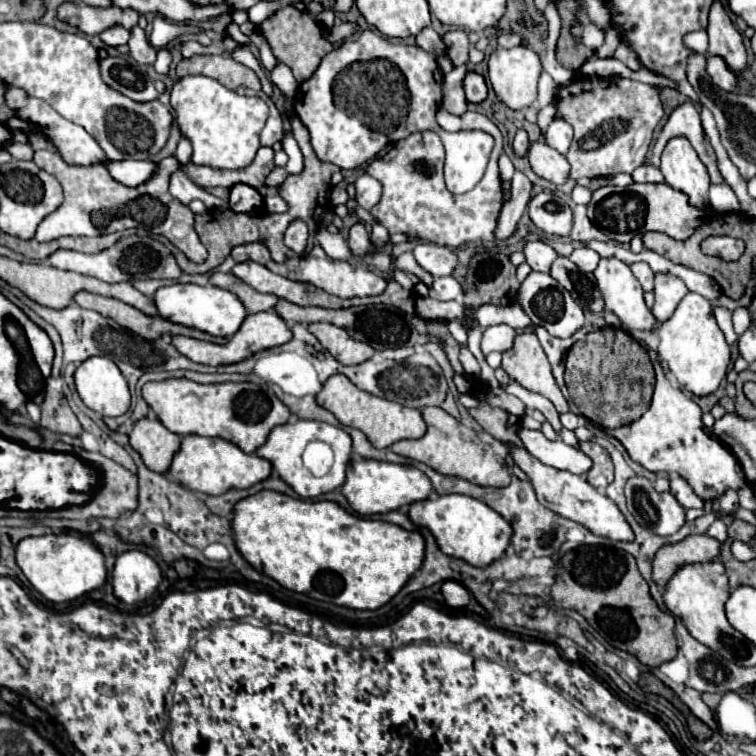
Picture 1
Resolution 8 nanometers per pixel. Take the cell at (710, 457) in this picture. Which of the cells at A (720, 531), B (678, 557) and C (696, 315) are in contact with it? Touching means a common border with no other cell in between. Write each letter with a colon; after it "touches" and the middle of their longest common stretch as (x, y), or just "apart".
A: apart
B: apart
C: touches (672, 378)

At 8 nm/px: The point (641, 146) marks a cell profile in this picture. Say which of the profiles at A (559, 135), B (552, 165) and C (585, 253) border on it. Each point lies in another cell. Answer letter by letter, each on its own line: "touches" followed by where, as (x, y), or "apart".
A: touches (573, 131)
B: touches (569, 165)
C: apart

